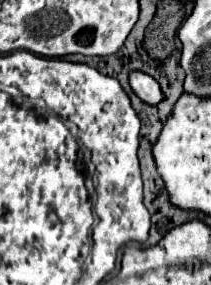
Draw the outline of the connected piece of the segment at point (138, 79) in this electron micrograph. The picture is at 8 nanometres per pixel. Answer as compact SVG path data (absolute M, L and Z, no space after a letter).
M131 70L129 74L129 84L133 88L133 92L143 100L143 102L149 102L149 104L157 104L163 94L161 94L161 88L159 84L155 82L153 76L141 72L141 70Z

